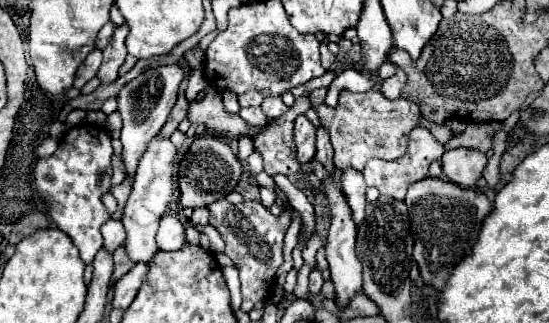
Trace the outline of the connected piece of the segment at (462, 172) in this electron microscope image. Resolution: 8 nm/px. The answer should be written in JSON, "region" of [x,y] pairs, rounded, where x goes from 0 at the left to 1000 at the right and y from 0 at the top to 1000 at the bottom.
{"region":[[[823,461],[805,480],[809,542],[842,579],[863,579],[878,548],[889,492],[878,467],[867,461]]]}

